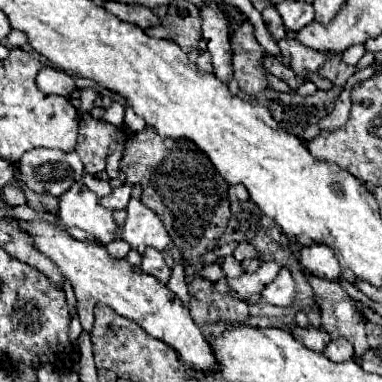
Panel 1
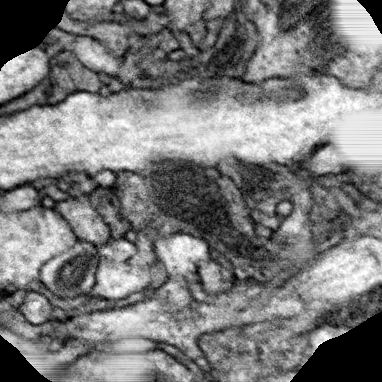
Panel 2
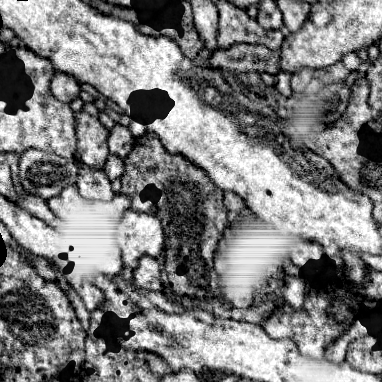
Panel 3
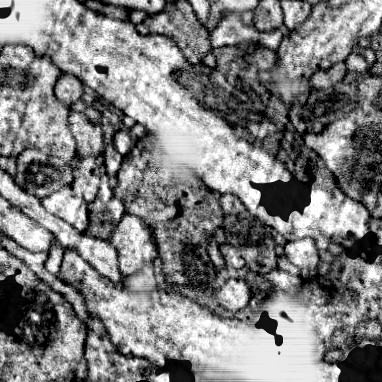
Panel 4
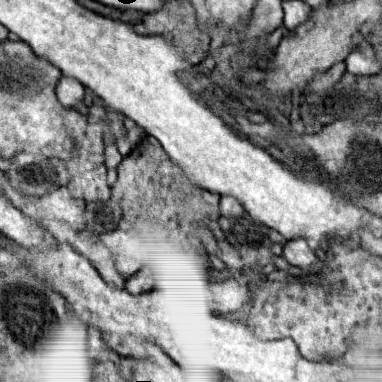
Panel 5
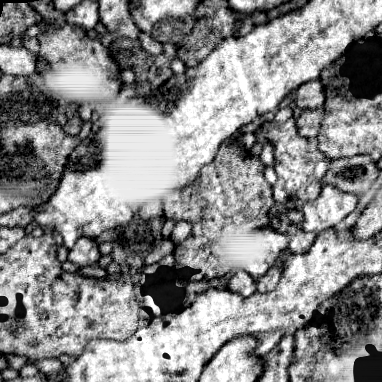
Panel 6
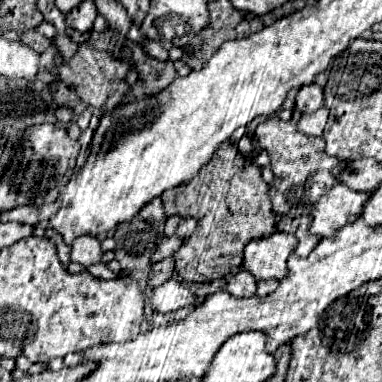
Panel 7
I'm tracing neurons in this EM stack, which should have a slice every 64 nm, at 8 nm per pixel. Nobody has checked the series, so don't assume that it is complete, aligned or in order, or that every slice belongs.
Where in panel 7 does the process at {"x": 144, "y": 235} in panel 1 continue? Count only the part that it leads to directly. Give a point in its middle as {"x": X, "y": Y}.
{"x": 265, "y": 259}

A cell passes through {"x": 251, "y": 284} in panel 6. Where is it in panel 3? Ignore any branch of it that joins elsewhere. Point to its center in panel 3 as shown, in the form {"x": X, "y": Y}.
{"x": 148, "y": 276}

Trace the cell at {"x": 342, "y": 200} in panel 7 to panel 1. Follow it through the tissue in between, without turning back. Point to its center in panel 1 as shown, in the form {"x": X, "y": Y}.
{"x": 80, "y": 208}

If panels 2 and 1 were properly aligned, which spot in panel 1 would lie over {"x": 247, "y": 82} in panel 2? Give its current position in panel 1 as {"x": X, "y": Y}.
{"x": 305, "y": 147}

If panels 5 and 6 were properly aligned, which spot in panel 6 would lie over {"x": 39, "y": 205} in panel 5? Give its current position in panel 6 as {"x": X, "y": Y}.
{"x": 342, "y": 205}

